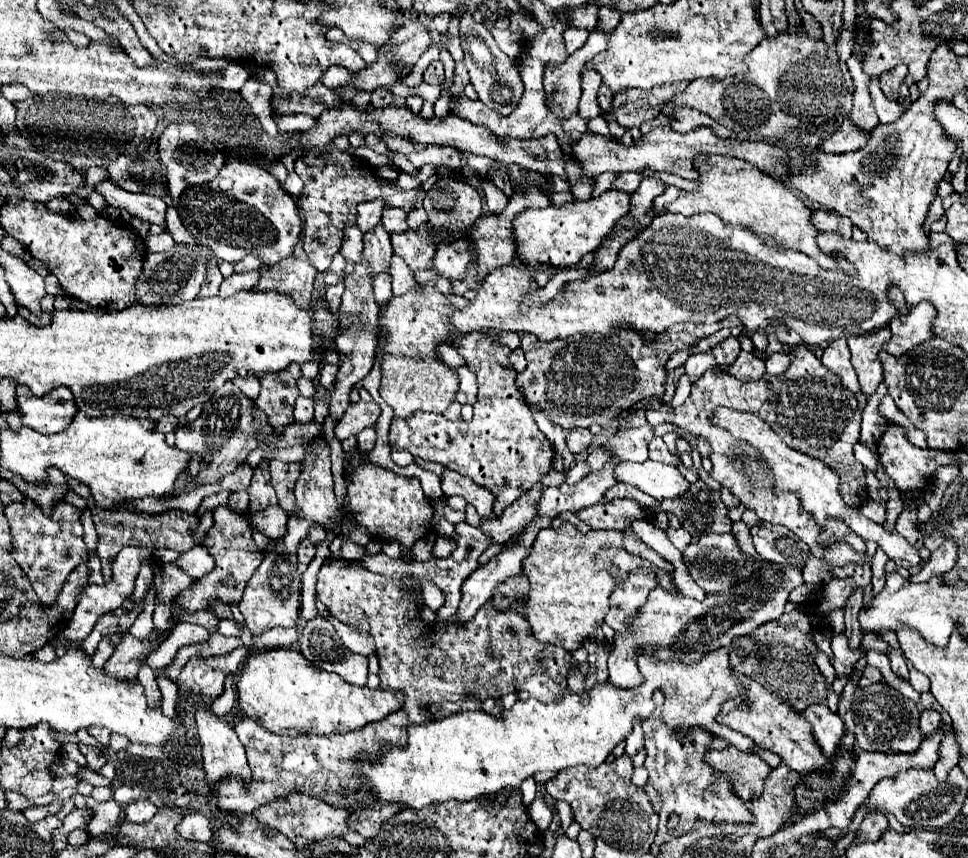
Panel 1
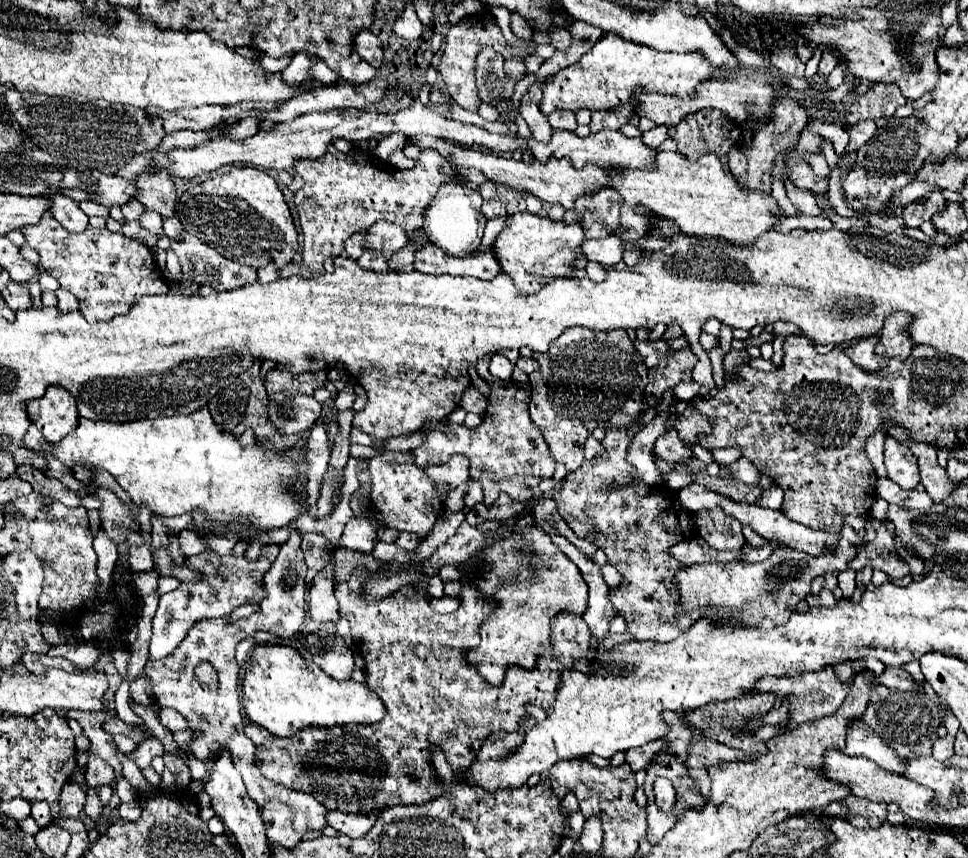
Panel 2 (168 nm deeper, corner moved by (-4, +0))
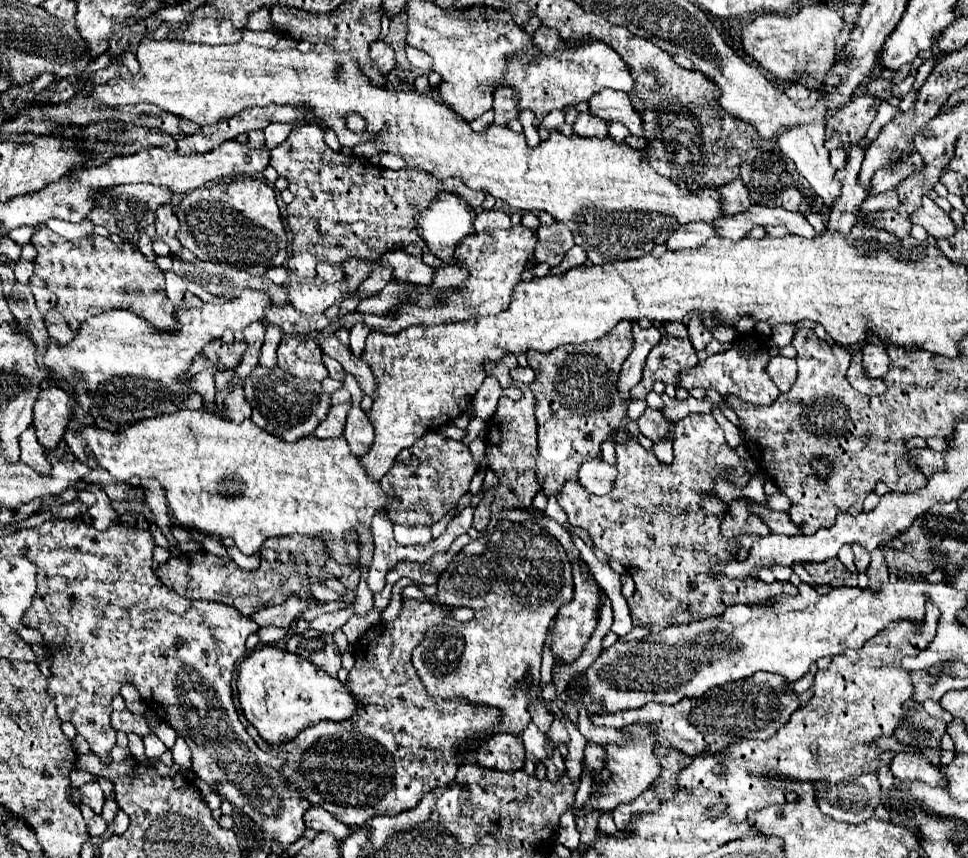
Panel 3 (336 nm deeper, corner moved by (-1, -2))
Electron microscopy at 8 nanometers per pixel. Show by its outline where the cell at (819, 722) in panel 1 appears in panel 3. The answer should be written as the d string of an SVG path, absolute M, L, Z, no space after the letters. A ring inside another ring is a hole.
M895 752L889 768L893 776L899 780L921 780L929 786L945 786L945 780L941 778L941 770L929 764L917 752Z

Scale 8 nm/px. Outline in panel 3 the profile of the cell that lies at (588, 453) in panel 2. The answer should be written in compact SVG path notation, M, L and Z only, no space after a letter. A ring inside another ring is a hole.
M591 458L579 468L579 484L593 494L607 494L613 486L613 478L617 478L615 466L607 464L603 458Z

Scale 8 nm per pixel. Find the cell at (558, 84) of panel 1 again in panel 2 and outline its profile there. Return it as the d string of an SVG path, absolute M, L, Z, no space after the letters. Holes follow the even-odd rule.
M558 110L558 112L552 112L548 116L548 122L552 126L552 130L576 130L576 116L574 112L568 112L568 110Z

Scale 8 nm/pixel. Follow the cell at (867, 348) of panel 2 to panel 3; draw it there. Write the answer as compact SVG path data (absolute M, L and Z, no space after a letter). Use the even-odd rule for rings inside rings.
M853 354L853 360L851 360L851 366L847 370L847 378L851 382L853 388L857 388L859 392L865 392L865 394L871 394L871 386L873 386L873 380L865 374L863 370L863 360L861 360L861 354Z

